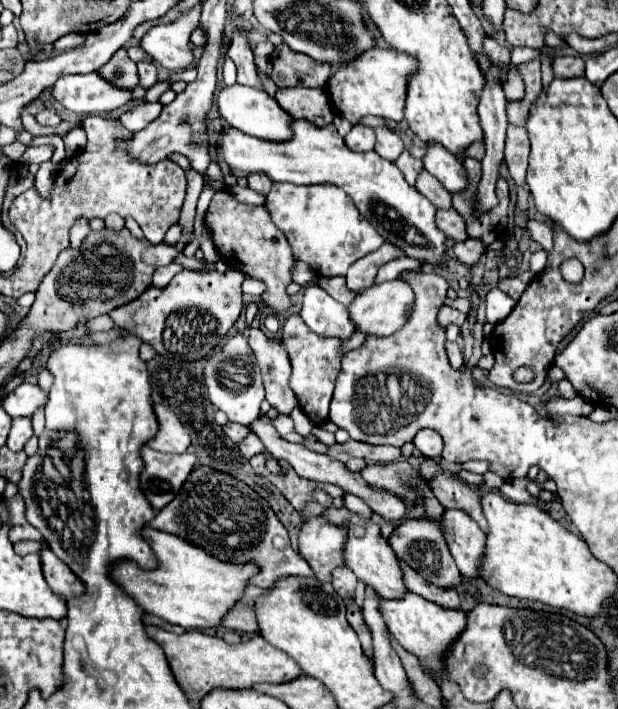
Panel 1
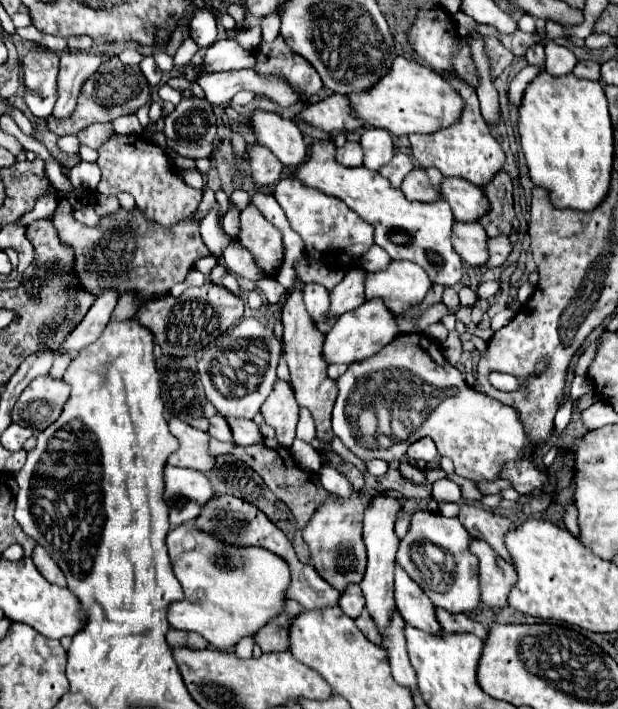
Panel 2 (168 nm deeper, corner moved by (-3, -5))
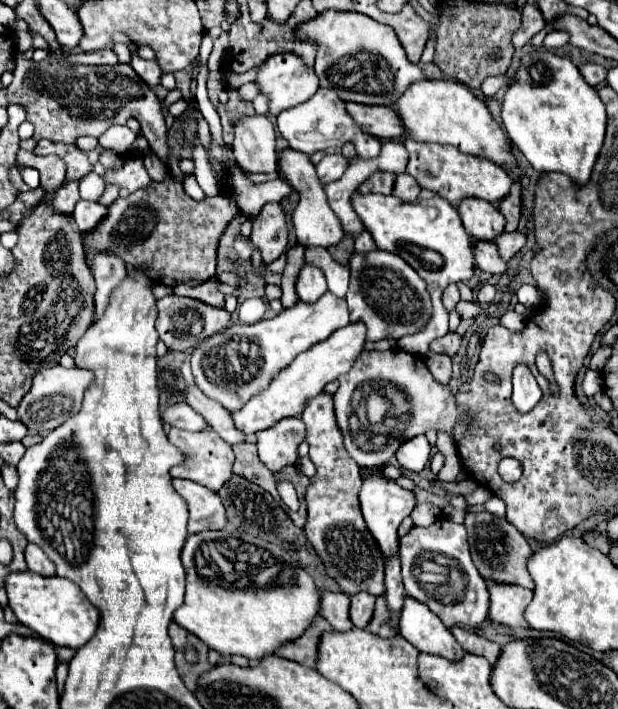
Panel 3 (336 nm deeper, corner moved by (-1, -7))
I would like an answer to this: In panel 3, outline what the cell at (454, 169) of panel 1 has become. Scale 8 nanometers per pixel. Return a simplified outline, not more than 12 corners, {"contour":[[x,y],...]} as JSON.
{"contour":[[462,199],[458,213],[472,239],[494,241],[506,225],[496,205]]}

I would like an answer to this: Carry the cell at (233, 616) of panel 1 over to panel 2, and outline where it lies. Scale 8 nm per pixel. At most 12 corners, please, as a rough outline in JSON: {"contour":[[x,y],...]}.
{"contour":[[288,599],[280,617],[264,625],[254,641],[264,653],[288,651],[290,623],[306,611]]}

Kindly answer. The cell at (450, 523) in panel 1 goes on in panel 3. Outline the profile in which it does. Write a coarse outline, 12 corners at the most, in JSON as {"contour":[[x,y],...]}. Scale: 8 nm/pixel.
{"contour":[[486,581],[490,619],[508,627],[528,627],[522,613],[532,591]]}

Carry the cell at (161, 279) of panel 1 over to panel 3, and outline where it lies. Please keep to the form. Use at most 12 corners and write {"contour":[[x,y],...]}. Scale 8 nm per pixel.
{"contour":[[212,281],[196,287],[176,285],[174,293],[224,305],[224,295]]}

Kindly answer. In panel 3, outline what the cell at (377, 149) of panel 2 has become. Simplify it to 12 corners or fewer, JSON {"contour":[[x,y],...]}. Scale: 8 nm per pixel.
{"contour":[[330,89],[278,115],[296,151],[356,145],[360,159],[380,155]]}

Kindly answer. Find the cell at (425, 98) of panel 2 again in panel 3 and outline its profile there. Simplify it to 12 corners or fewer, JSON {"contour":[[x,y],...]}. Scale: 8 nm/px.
{"contour":[[456,81],[396,101],[408,139],[448,143],[522,175],[484,101]]}

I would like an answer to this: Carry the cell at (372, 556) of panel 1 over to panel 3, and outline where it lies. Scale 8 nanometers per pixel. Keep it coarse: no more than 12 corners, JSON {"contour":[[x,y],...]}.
{"contour":[[404,597],[400,631],[418,651],[460,659],[464,649],[428,605]]}

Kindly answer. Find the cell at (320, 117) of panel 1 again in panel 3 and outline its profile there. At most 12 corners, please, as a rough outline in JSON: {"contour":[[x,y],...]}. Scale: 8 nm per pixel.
{"contour":[[346,103],[346,111],[368,135],[404,135],[392,107]]}

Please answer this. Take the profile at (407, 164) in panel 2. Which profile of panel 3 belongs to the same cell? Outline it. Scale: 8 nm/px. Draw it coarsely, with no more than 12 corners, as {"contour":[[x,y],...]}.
{"contour":[[376,171],[358,189],[384,193],[394,189],[396,173]]}

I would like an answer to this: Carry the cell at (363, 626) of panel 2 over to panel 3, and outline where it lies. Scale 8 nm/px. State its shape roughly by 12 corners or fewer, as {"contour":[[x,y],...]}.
{"contour":[[376,597],[374,615],[366,631],[392,637],[384,597]]}

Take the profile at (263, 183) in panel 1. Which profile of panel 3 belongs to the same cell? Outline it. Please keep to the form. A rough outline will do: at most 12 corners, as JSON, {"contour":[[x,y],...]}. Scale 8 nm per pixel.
{"contour":[[264,115],[236,123],[232,151],[246,173],[278,171],[276,133]]}

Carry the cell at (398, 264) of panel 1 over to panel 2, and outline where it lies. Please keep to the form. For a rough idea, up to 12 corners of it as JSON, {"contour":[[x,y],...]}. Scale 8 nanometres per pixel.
{"contour":[[372,245],[362,255],[364,271],[380,271],[392,259],[382,247]]}

